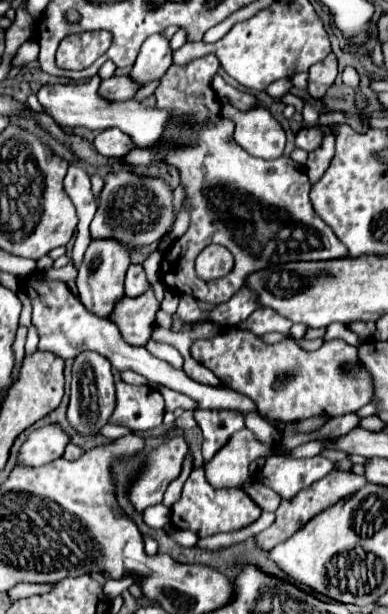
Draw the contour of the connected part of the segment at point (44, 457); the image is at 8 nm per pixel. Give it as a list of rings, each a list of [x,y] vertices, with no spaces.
[[[58,424],[42,426],[34,430],[28,436],[28,440],[22,444],[18,462],[28,466],[44,466],[60,458],[68,444],[70,444],[70,436]]]

